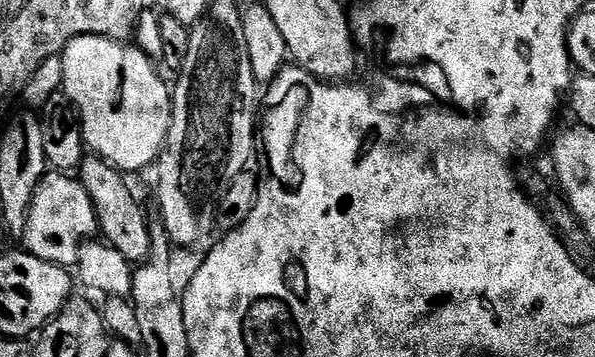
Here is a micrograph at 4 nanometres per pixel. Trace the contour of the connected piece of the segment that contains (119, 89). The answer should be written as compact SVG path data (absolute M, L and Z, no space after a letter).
M83 34L70 40L62 55L62 92L76 108L80 129L84 131L85 147L121 172L144 170L151 162L153 165L168 141L168 129L172 123L172 90L169 83L168 86L164 83L156 66L157 63L147 58L139 46L97 34Z

